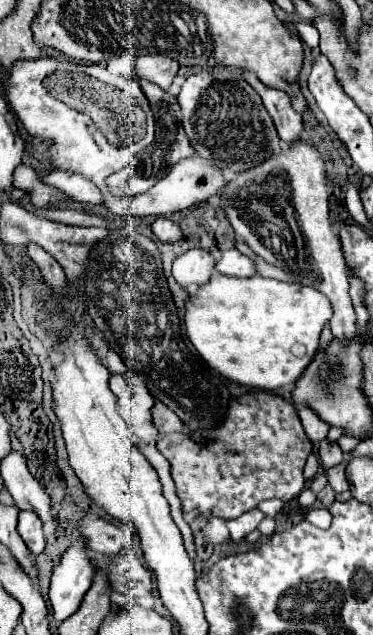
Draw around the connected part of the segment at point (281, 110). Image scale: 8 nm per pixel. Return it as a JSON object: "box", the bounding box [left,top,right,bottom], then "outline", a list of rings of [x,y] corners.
{"box":[243,71,303,143],"outline":[[[245,71],[243,75],[245,75],[245,81],[249,81],[249,85],[263,99],[263,105],[269,111],[269,115],[277,127],[279,137],[285,143],[301,139],[303,137],[303,121],[301,121],[301,115],[293,109],[289,95],[285,91],[279,91],[273,87],[263,87],[263,83],[251,71]]]}

